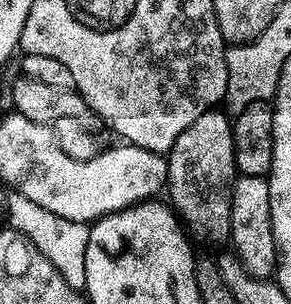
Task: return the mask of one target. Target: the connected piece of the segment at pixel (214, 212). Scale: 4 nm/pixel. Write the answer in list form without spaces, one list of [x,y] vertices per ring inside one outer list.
[[[213,108],[189,123],[189,127],[177,135],[177,143],[173,143],[171,152],[166,154],[166,188],[169,193],[171,189],[170,204],[174,212],[197,232],[209,233],[213,237],[231,232],[231,189],[237,176],[231,130],[233,121],[226,112],[219,112],[218,108]]]

